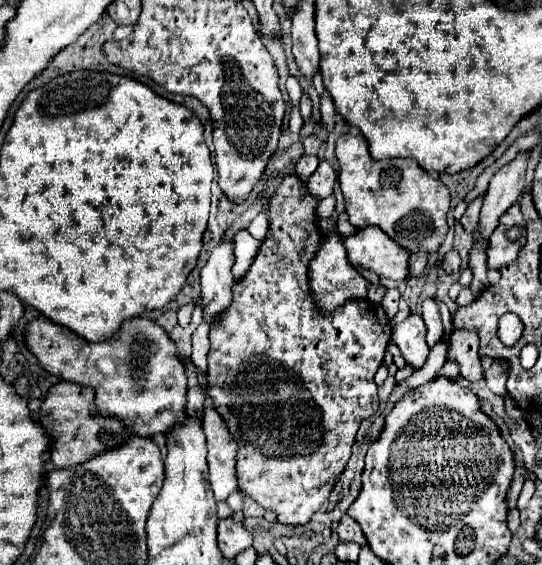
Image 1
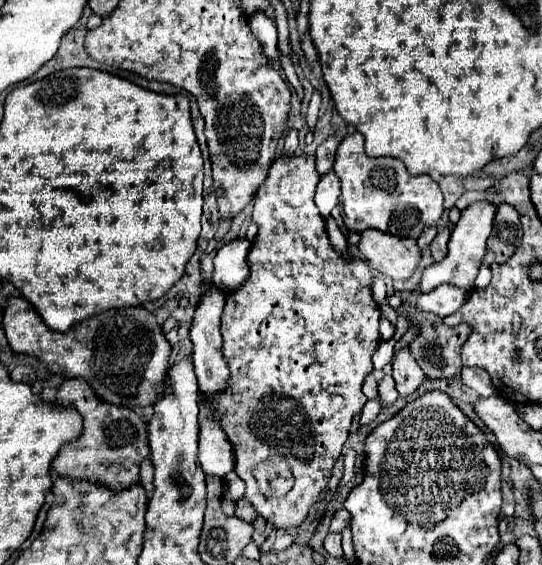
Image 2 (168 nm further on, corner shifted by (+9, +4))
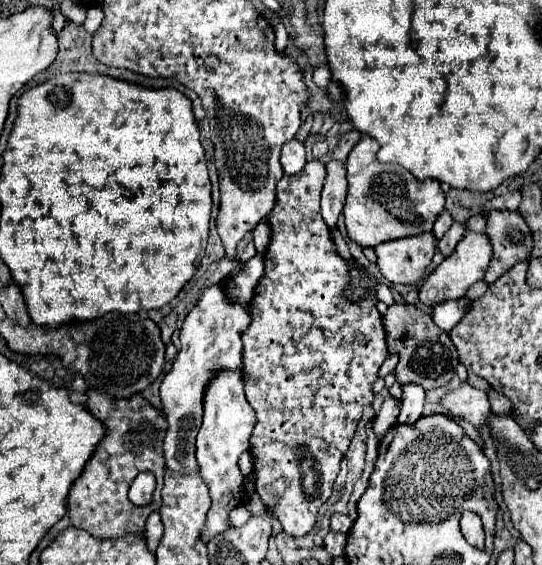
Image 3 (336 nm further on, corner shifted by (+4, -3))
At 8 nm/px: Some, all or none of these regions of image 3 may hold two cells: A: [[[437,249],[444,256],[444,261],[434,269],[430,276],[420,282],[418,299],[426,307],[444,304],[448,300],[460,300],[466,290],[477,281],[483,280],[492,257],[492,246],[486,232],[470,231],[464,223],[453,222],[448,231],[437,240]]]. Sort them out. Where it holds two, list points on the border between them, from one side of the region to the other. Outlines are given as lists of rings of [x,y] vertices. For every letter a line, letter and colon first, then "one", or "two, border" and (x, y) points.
A: two, border (469, 230), (456, 245), (445, 258)

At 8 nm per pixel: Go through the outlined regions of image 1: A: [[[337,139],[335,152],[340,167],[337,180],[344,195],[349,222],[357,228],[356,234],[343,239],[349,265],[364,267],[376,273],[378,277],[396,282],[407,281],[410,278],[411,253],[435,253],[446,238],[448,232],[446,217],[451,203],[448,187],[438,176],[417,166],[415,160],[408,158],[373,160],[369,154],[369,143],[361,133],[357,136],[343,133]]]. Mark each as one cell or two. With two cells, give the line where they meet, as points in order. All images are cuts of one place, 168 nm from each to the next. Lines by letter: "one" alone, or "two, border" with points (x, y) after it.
A: two, border (357, 229), (367, 225), (375, 225), (410, 253)

